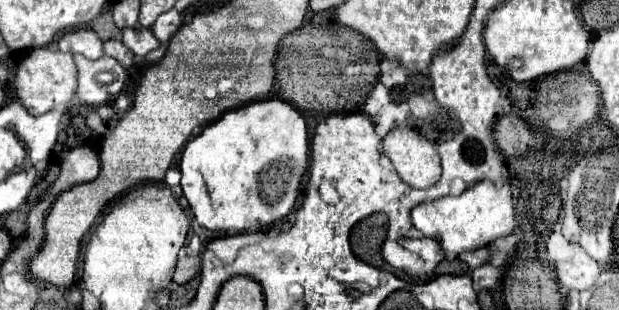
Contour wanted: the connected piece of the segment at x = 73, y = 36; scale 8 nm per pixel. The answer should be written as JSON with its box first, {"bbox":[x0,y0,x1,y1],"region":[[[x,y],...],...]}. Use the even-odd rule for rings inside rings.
{"bbox":[58,30,104,60],"region":[[[76,30],[76,32],[68,32],[60,38],[58,42],[58,50],[62,52],[80,52],[90,60],[96,60],[100,56],[104,56],[102,50],[102,40],[98,38],[98,34],[94,30]]]}

